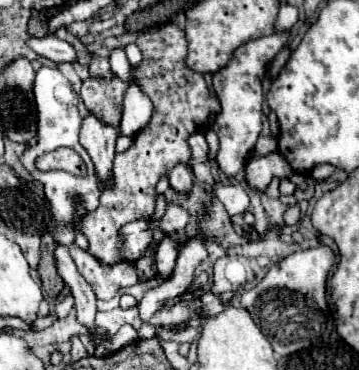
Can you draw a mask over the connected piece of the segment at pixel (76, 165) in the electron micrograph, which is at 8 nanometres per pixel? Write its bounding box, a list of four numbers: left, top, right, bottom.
[35,148,87,176]

